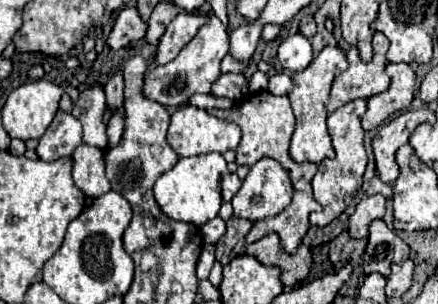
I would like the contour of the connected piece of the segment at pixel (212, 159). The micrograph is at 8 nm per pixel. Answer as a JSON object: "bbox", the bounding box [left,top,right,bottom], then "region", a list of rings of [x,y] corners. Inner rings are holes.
{"bbox":[154,153,228,225],"region":[[[204,153],[204,155],[194,155],[194,157],[182,157],[178,163],[158,177],[154,183],[154,197],[160,209],[176,221],[190,221],[194,225],[204,225],[206,221],[214,219],[220,211],[222,205],[222,187],[220,181],[228,173],[226,161],[222,153]]]}

